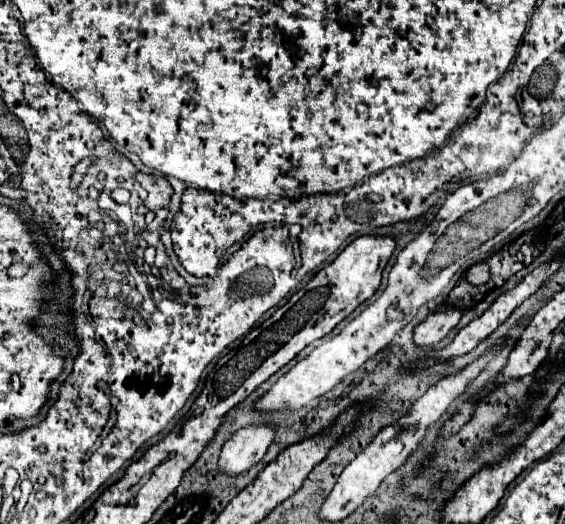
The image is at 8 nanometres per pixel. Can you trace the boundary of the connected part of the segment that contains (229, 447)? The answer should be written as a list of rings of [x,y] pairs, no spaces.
[[[246,426],[240,428],[222,448],[220,468],[234,476],[250,470],[262,460],[268,446],[274,440],[274,428],[270,426]]]

